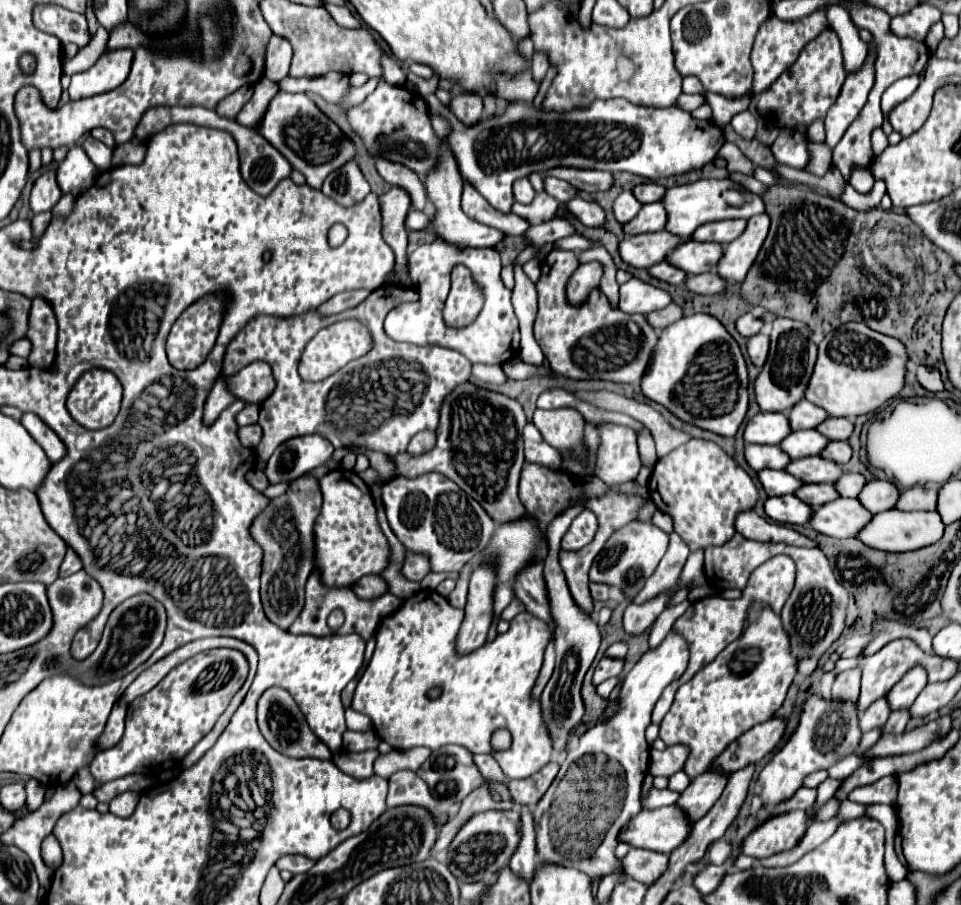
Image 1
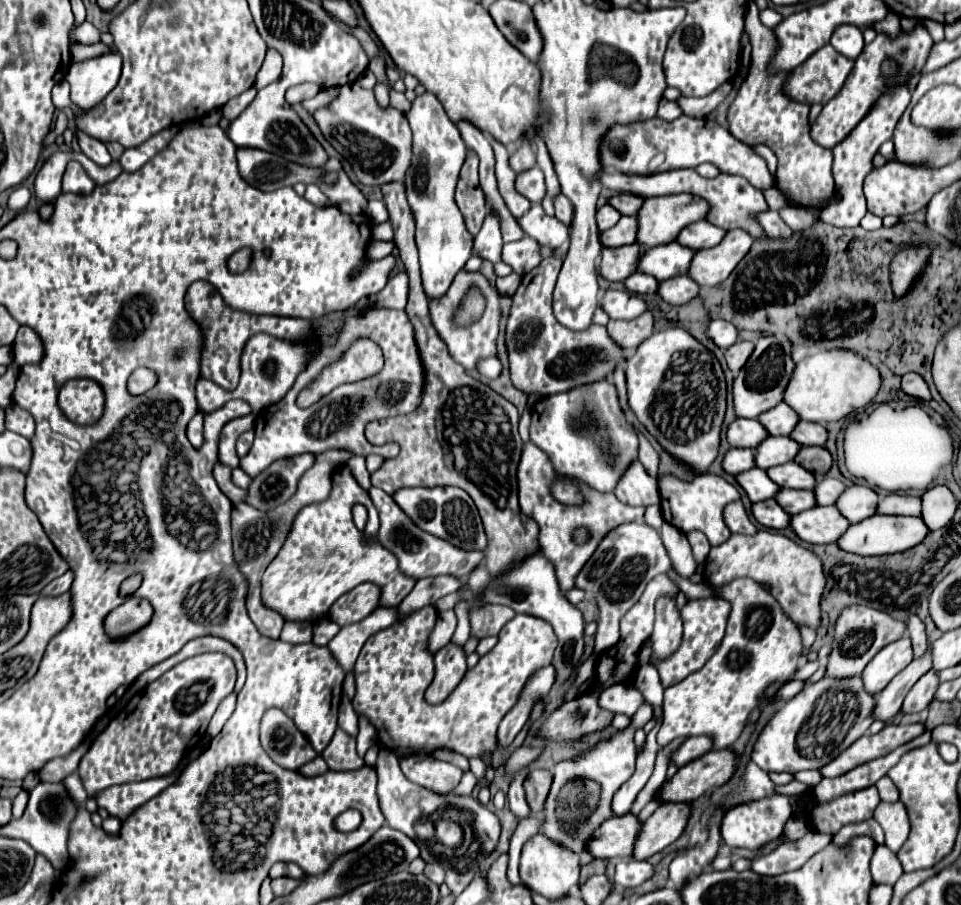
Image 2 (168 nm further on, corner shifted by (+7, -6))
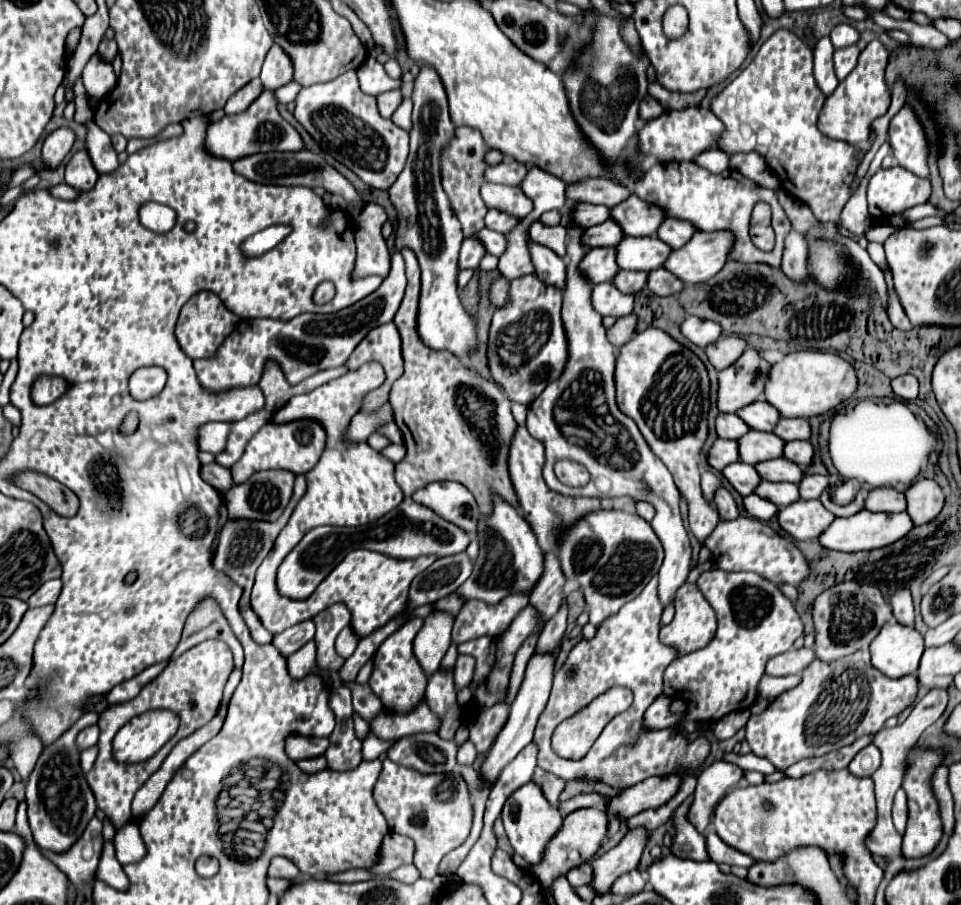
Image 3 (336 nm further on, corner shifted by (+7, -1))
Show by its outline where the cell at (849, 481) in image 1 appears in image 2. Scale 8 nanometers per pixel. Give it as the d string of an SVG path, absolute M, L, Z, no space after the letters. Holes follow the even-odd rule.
M824 478L820 484L816 484L814 488L814 496L816 496L816 504L818 506L830 506L834 504L834 500L842 494L842 488L846 488L840 480L834 478Z

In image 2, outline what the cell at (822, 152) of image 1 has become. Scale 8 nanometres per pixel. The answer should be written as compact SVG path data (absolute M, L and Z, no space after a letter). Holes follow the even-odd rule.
M748 4L746 12L746 30L752 42L750 72L742 82L736 98L728 106L728 130L732 136L748 146L768 144L770 150L778 158L776 180L778 188L792 198L798 206L814 206L820 208L826 200L832 200L836 194L834 178L832 178L832 150L818 146L808 134L808 114L810 104L796 102L784 92L784 82L790 72L770 74L768 62L772 60L774 52L778 50L778 38L774 36L772 28L766 28L758 20L756 4Z

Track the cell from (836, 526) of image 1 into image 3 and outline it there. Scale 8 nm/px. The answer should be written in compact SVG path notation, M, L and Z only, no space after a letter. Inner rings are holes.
M798 501L778 511L778 523L798 541L818 539L826 525L834 521L834 515L822 507L820 501Z

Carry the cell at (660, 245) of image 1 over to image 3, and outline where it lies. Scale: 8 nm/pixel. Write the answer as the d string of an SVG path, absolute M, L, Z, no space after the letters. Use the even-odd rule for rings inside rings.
M596 247L590 249L588 255L582 259L580 263L582 271L586 273L586 277L596 285L596 283L604 283L604 281L612 281L614 275L618 273L618 263L616 263L616 251L614 247Z

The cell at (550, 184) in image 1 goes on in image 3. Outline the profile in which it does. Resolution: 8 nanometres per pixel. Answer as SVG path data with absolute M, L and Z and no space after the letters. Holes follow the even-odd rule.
M506 157L500 165L488 167L484 177L486 177L486 181L492 181L492 183L502 183L502 185L518 187L522 183L522 179L526 177L526 171L528 171L526 163L520 163L516 159Z

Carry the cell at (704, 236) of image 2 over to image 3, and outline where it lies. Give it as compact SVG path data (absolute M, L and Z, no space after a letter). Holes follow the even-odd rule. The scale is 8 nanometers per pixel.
M666 219L658 229L658 237L672 249L678 249L684 247L696 231L698 229L692 223L686 223L684 219Z

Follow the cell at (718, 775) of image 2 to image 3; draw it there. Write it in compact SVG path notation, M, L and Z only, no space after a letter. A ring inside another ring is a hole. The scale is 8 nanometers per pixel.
M662 775L662 777L644 779L628 787L620 795L616 795L610 801L608 813L630 819L632 815L640 811L662 807L662 803L668 803L678 793L678 787L680 787L678 775Z

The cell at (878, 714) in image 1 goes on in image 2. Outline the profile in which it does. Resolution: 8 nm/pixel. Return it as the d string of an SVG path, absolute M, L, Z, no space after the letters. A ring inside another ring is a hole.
M928 648L928 652L916 660L912 660L908 664L908 668L904 668L882 692L876 694L876 710L874 716L876 720L888 720L892 716L896 716L902 708L902 702L906 698L906 692L918 682L920 676L924 676L928 670L932 668L932 650Z

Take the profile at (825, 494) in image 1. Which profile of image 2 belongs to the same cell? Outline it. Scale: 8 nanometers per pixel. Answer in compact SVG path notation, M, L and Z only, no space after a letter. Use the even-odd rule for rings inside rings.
M780 488L774 500L784 508L786 514L794 516L798 512L804 512L808 508L816 506L814 492L812 490L790 490L790 488Z

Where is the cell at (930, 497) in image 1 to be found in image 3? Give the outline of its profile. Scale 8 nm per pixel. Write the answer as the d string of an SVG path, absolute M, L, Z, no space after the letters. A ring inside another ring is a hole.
M872 489L866 497L870 511L906 511L906 495L896 489Z

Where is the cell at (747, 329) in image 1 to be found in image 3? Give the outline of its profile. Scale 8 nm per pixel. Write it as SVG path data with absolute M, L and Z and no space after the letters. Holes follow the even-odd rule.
M686 317L686 321L682 323L682 335L686 339L690 339L692 343L696 343L698 347L706 347L710 343L716 343L722 335L722 327L718 327L718 323L714 321L706 321L706 319L698 319L698 317Z

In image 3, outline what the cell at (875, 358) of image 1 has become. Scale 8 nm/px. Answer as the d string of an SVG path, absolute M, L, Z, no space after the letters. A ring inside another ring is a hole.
M794 351L788 353L770 371L766 383L766 401L782 413L782 417L816 417L832 411L846 399L850 399L858 389L856 369L838 357L836 353L824 351Z

